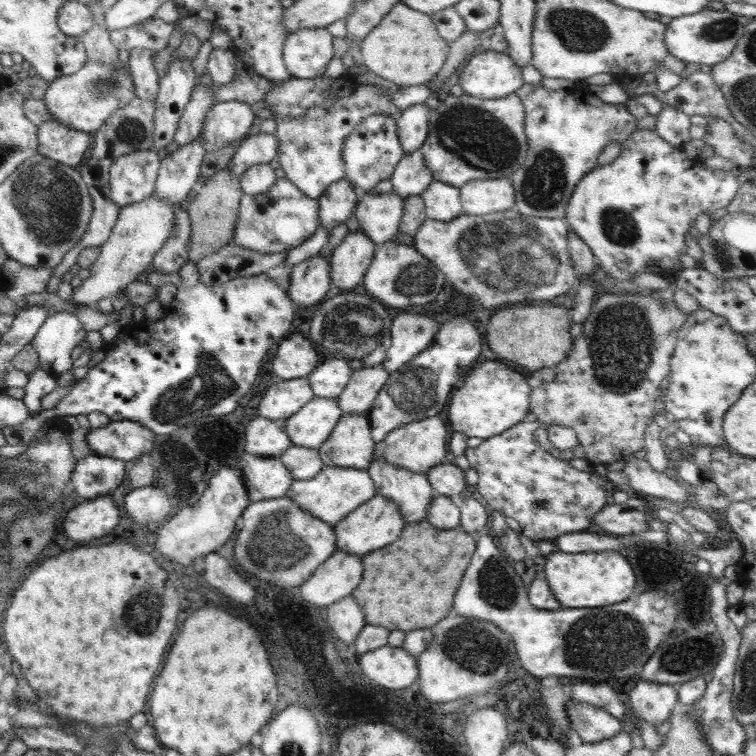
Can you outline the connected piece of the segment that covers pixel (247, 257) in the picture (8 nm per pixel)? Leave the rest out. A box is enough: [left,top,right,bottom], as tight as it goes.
[196,242,286,286]

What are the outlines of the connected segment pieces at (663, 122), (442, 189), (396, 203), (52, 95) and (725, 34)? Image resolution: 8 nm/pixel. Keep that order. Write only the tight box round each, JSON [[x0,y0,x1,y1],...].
[[656,103,691,146],[421,180,463,222],[355,192,404,245],[43,60,136,134],[664,8,753,67]]

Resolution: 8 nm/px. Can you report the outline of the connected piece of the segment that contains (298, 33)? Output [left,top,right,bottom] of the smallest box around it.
[283,28,335,79]

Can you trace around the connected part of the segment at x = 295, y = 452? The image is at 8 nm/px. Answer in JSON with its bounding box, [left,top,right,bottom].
[279,444,325,480]

